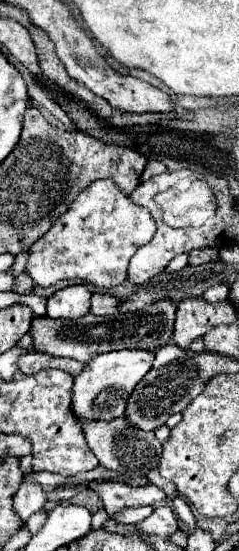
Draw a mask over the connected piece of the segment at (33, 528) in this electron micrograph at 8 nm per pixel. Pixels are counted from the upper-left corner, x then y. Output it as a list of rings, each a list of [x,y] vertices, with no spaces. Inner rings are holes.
[[[36,511],[28,521],[26,521],[26,525],[28,525],[28,529],[30,529],[30,533],[34,535],[44,523],[46,523],[46,519],[48,519],[48,511]]]

